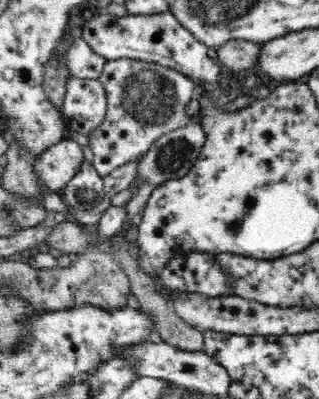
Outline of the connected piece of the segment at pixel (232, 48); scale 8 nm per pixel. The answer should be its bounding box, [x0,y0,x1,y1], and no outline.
[215,39,259,72]

